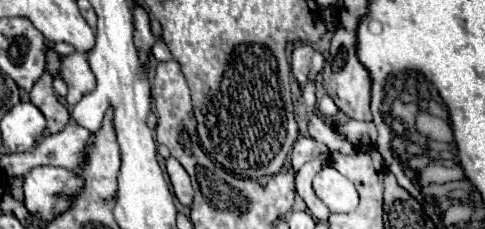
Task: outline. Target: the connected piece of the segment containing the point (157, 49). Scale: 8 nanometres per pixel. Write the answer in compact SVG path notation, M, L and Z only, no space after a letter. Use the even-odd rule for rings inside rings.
M156 38L154 46L152 46L152 54L154 54L154 58L156 58L158 62L162 62L162 60L170 60L170 58L172 58L172 56L170 56L170 50L166 48L166 44L164 44L162 38Z

